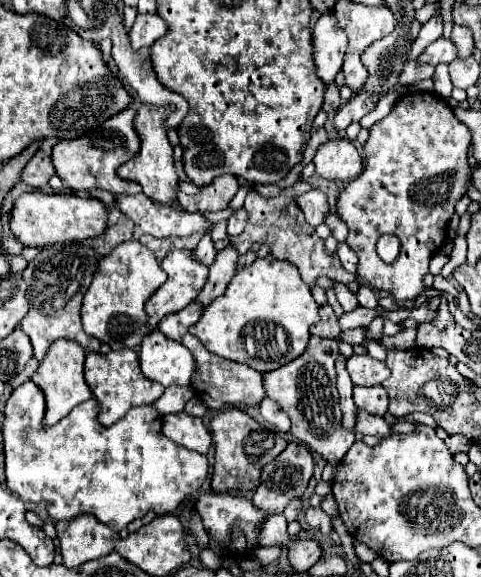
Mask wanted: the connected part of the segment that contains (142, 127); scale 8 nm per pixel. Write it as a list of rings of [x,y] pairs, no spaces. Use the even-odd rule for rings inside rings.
[[[140,104],[138,112],[136,112],[136,120],[134,120],[134,128],[136,134],[140,136],[140,152],[124,162],[118,168],[118,174],[124,180],[132,180],[138,182],[142,186],[142,192],[146,196],[150,196],[152,200],[170,206],[172,200],[176,200],[176,192],[178,192],[178,176],[174,172],[174,162],[172,162],[172,146],[166,138],[166,130],[164,130],[164,118],[170,112],[170,108],[164,106],[154,106],[154,104]]]

